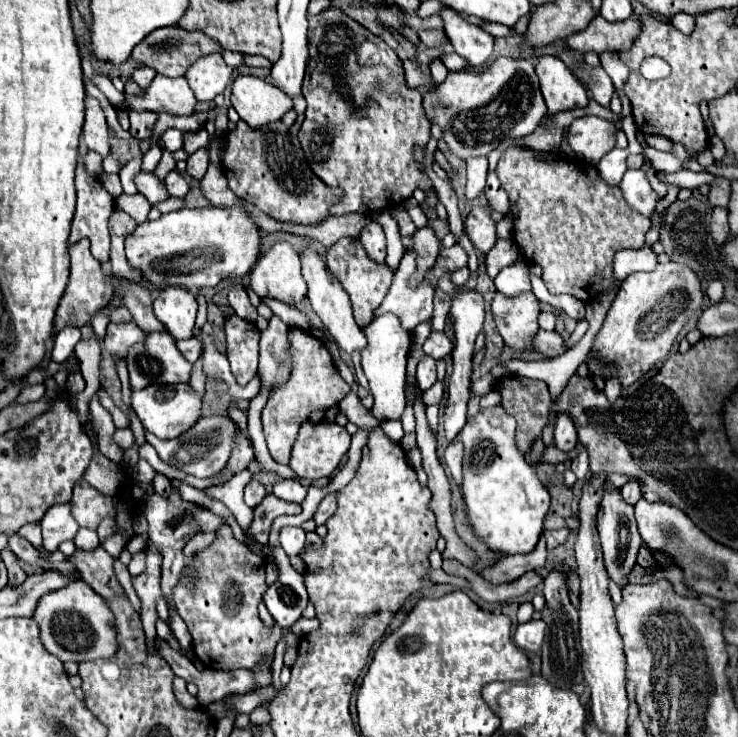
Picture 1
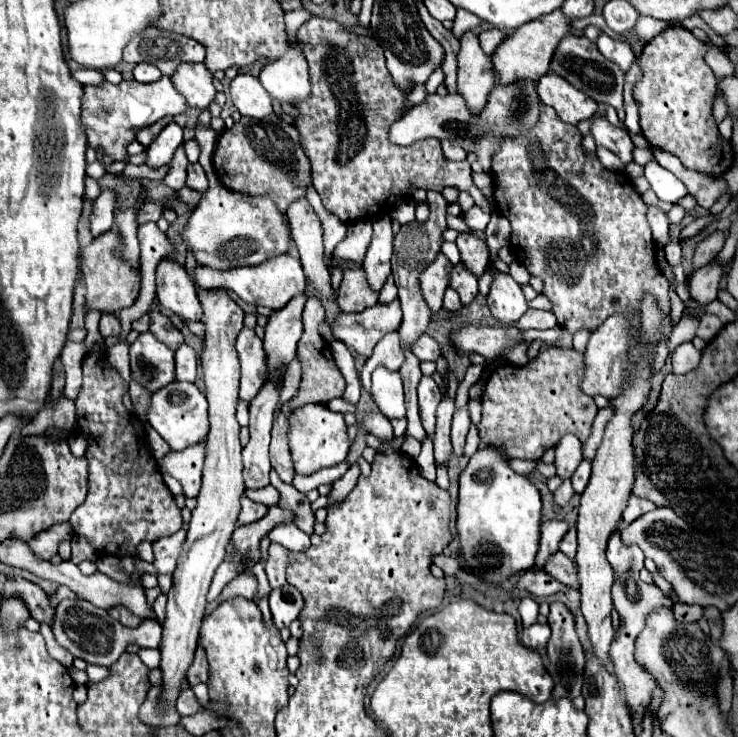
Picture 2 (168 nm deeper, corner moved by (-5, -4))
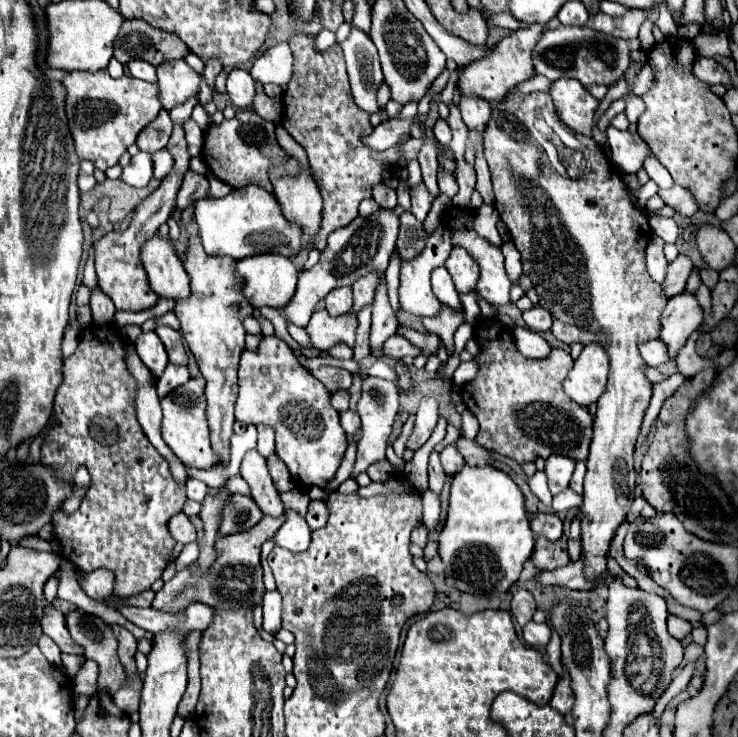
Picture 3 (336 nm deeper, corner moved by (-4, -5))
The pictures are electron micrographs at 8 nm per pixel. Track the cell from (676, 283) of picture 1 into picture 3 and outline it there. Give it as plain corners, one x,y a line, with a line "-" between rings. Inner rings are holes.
586,344
582,354
574,360
562,388
574,402
588,408
606,390
606,374
608,356
604,354
604,348
600,344

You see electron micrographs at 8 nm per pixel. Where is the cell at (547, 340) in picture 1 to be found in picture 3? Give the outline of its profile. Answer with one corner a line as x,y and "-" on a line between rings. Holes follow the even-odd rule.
398,326
396,334
406,338
410,344
414,344
420,350
428,350
430,354
438,352
438,336
436,334
420,334
420,332
416,332
412,328
406,328
406,326

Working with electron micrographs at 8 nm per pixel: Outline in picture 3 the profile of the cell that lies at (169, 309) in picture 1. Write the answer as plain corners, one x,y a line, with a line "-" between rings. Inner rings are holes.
154,234
142,244
140,260
148,274
152,290
162,298
186,298
190,294
190,278
168,238

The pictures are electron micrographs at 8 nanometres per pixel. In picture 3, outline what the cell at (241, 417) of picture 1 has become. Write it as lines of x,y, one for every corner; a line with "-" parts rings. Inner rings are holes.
294,488
290,494
280,494
282,496
282,502
286,504
286,510
294,508
298,510
302,516
306,516
306,508
308,508
308,492
306,490
300,490
300,488

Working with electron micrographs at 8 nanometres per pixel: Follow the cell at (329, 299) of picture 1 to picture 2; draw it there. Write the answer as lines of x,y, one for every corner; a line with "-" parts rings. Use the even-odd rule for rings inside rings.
295,201
287,209
287,219
307,279
313,283
319,297
335,301
337,291
331,285
331,271
323,253
323,229
319,217
307,201

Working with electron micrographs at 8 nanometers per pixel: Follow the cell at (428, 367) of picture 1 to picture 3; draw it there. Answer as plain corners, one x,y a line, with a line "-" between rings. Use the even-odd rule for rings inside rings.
422,398
420,410
416,414
414,430
410,432
410,436
406,440
406,448
416,452
430,438
436,422
438,422
438,404
436,404
436,400
434,398

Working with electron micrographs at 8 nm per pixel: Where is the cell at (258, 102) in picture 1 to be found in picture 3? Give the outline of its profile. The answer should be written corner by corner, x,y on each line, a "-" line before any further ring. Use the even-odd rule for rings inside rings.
232,68
226,78
226,92
236,108
244,110
244,108
252,106
254,94
256,94
252,76
242,68

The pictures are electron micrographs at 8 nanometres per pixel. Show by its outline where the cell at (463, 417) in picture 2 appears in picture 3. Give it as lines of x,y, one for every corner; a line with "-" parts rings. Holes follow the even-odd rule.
448,446
448,448
446,448
446,452
440,452
440,462
442,462
444,472
446,472
446,474
450,474
450,476
458,474
458,472
466,466
464,458
456,452
456,448
454,448
454,446

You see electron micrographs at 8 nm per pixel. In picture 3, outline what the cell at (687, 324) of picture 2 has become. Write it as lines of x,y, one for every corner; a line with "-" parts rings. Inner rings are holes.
648,340
644,344
640,344
640,356
648,366
660,366
664,362
668,362
668,354
664,350
664,344
660,340

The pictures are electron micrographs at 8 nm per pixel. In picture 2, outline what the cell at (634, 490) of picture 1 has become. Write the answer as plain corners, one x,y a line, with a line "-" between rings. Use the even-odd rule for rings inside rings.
629,497
629,503
627,503
627,507
625,507
625,511
623,511
623,521
625,523
631,523
633,519
637,519
637,517
641,517
643,513
647,513
647,511
651,511
651,509
655,509
655,505
651,503
651,501
645,501
645,499
639,499
639,497

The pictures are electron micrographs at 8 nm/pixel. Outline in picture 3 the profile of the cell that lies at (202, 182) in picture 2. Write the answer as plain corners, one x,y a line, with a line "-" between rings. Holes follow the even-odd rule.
190,170
184,174
182,186
178,190
176,196
176,208
178,210
186,210
194,200
204,198
208,192
208,180
202,174
192,174

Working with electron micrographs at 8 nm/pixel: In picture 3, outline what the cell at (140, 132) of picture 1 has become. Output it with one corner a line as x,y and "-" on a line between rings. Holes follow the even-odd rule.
160,110
154,122
150,122
136,138
136,144
142,152
158,152
166,148
168,134
172,132
172,120
168,110

